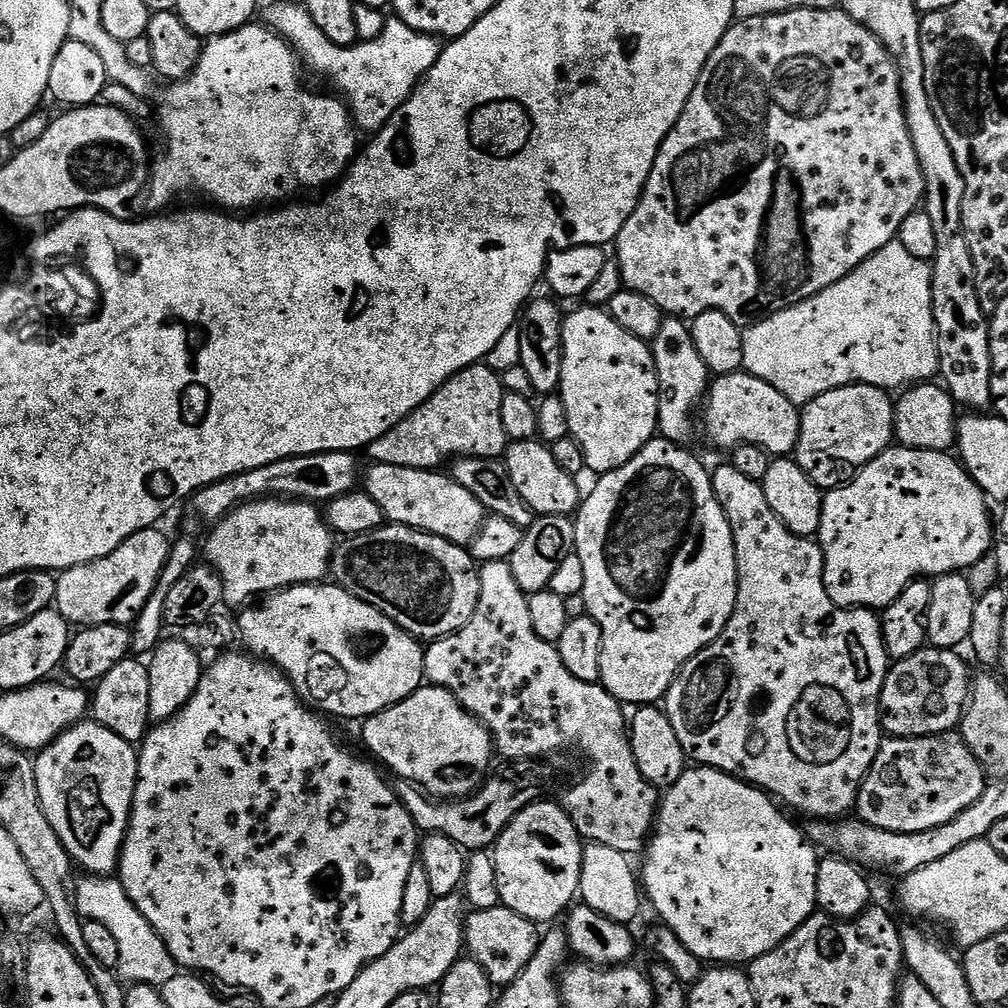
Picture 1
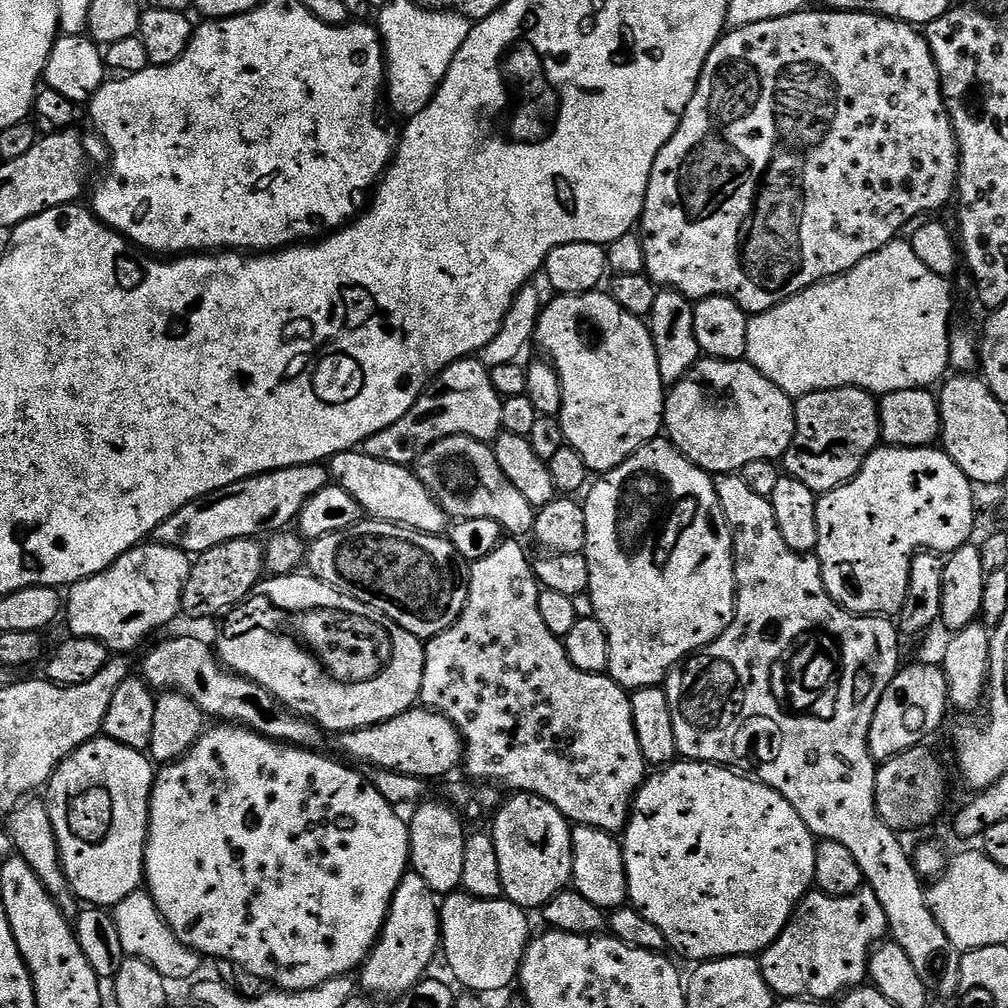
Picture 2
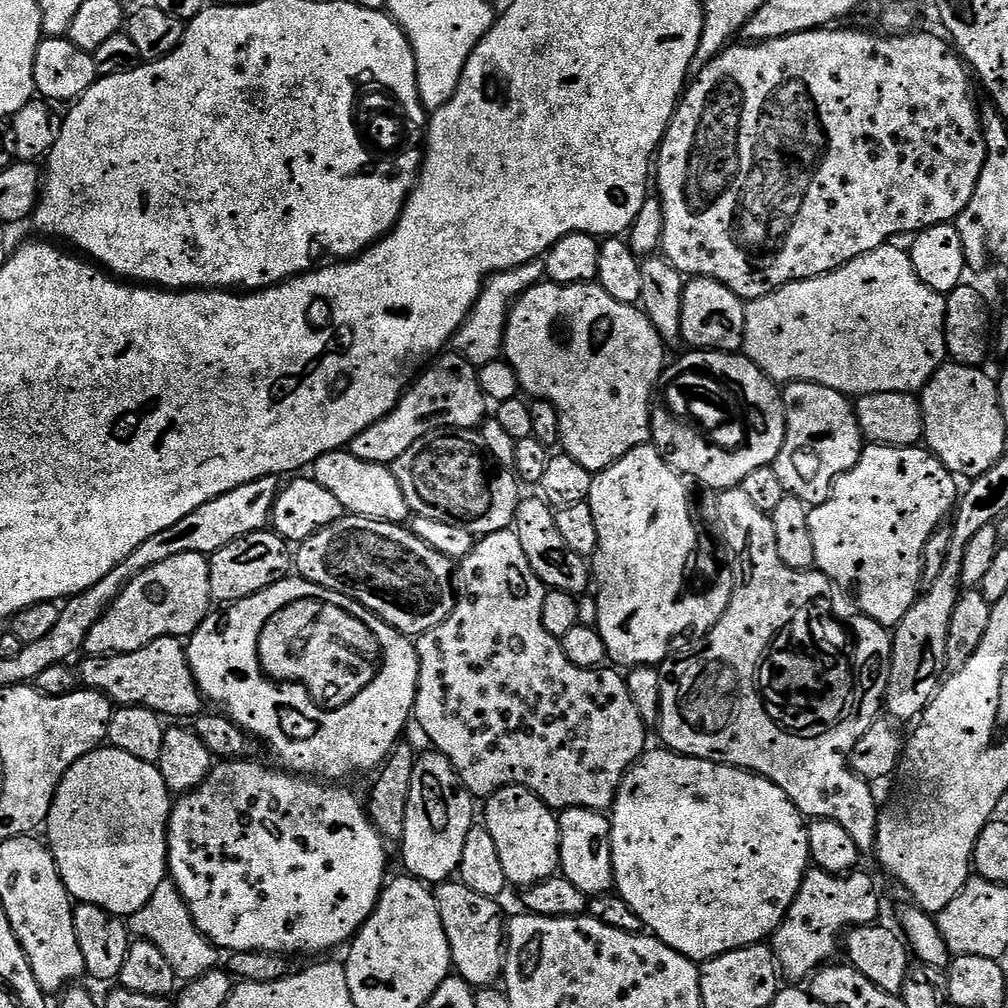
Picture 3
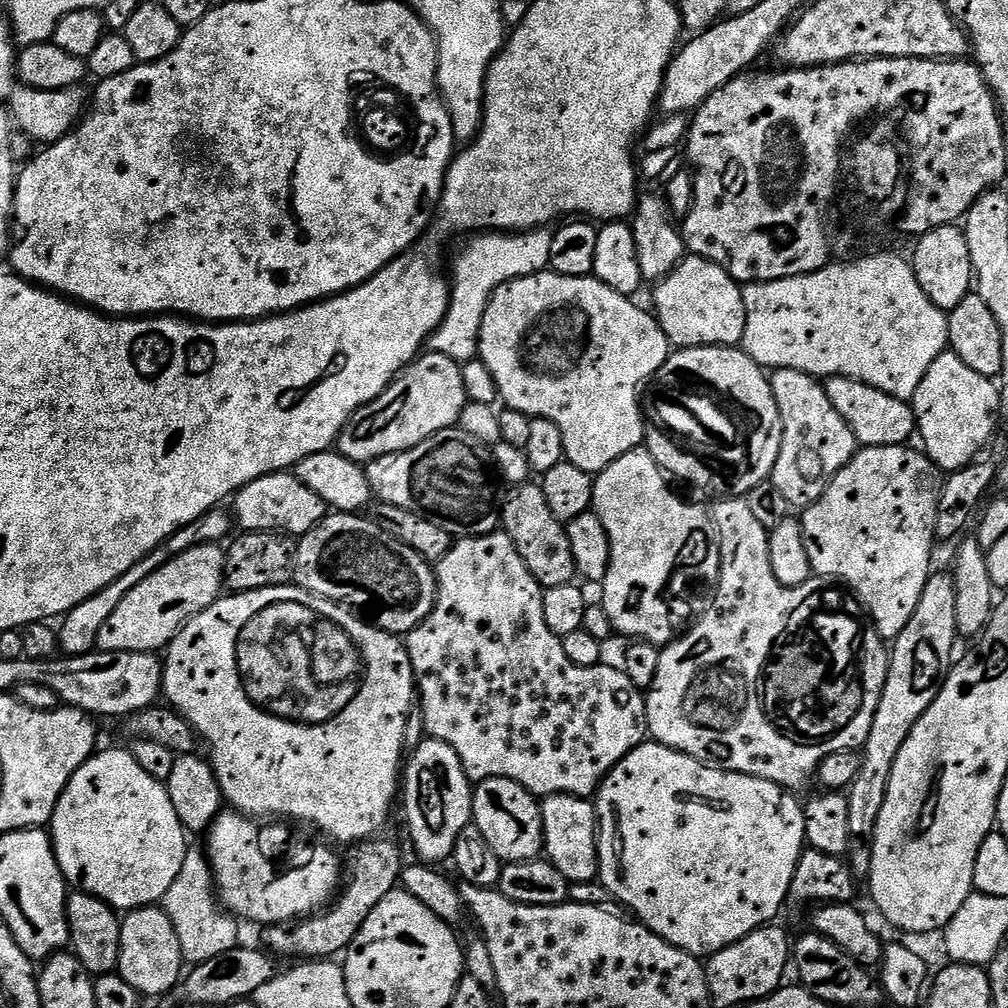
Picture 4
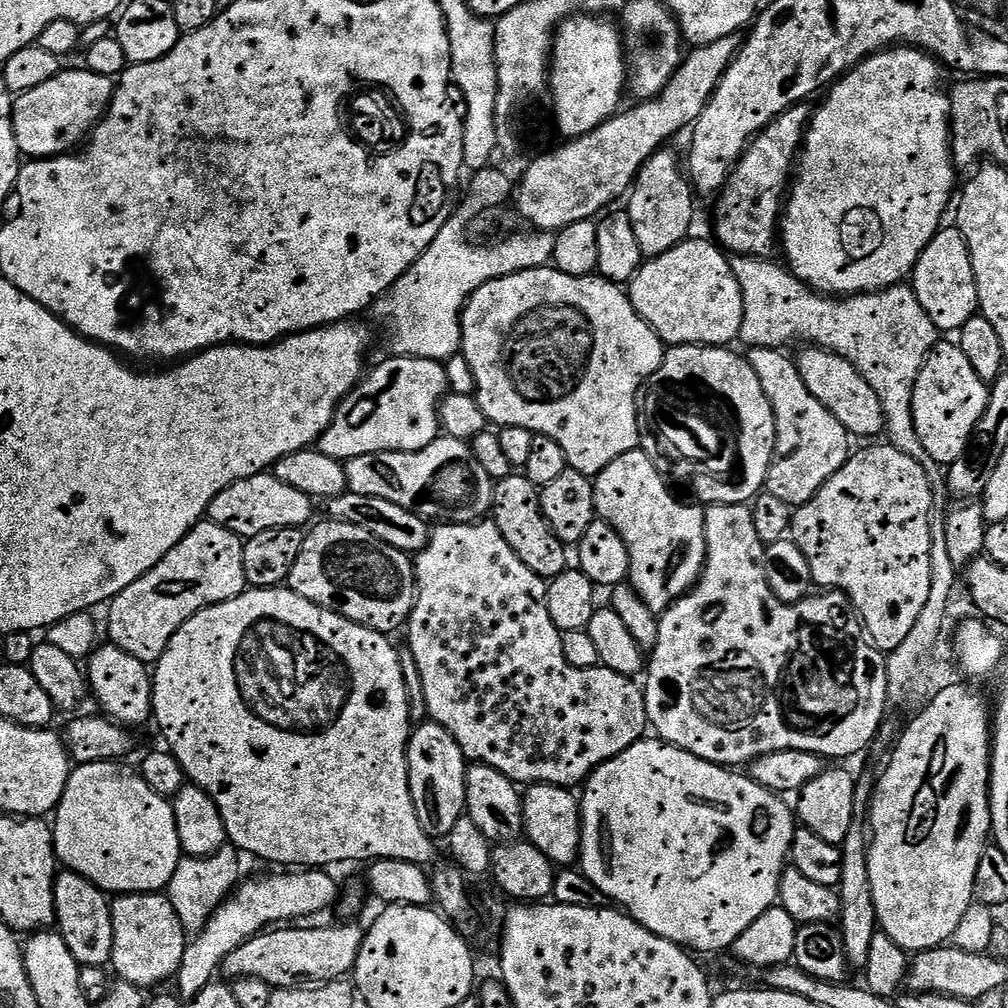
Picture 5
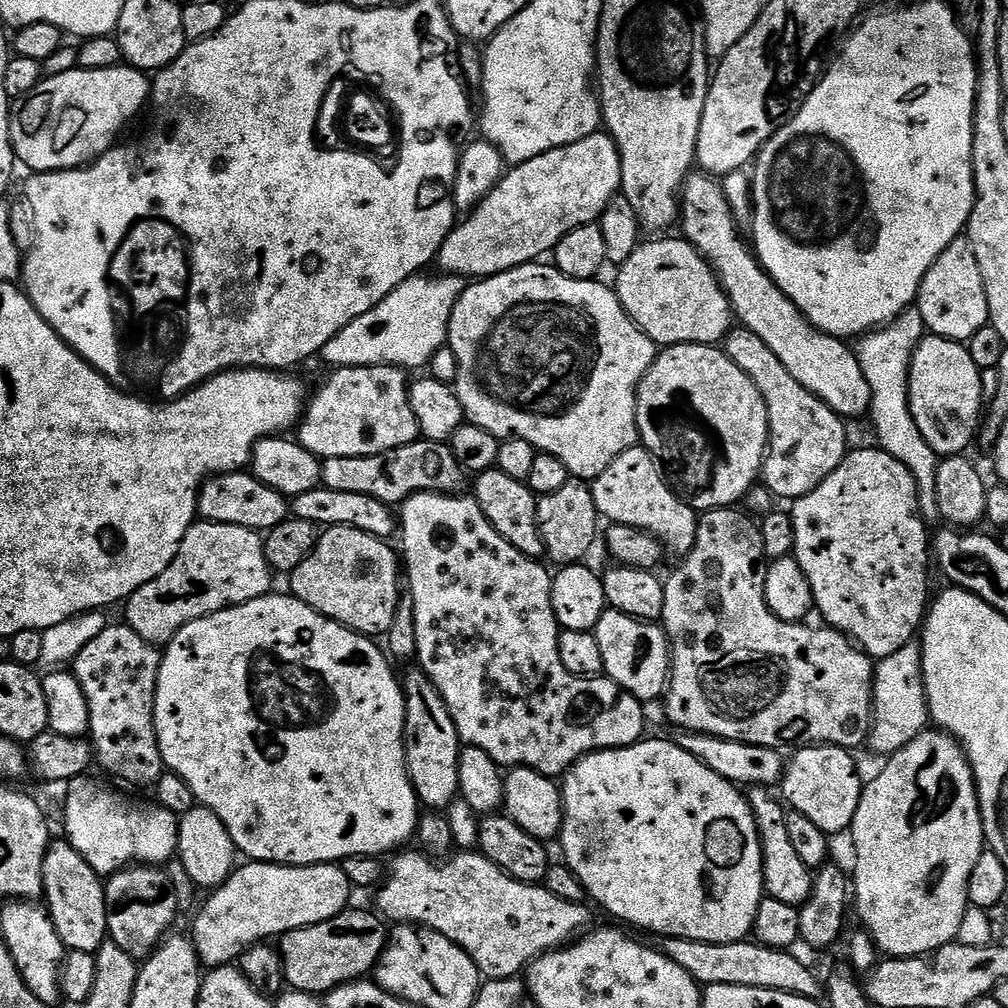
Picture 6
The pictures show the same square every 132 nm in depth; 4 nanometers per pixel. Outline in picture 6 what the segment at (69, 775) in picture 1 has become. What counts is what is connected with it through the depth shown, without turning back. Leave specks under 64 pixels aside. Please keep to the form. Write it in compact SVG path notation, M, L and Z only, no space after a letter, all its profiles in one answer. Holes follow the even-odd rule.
M85 774L71 781L67 785L68 797L64 800L64 828L66 833L66 839L69 844L74 846L74 850L78 850L78 854L82 854L82 858L86 858L86 862L90 862L90 866L95 872L102 878L107 878L114 872L119 872L120 869L129 866L135 866L137 864L151 864L153 866L164 866L167 865L167 860L177 855L176 847L178 846L178 830L180 829L180 821L176 815L170 810L161 808L159 804L155 802L149 802L149 804L139 804L136 800L123 800L116 792L111 792L108 788L103 788L96 780L91 780L91 775Z

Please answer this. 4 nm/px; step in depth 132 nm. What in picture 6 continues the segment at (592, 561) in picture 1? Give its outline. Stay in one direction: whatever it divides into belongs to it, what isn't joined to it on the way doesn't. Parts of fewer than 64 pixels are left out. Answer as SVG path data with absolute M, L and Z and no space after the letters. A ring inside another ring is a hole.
M637 446L618 454L604 473L591 481L590 487L596 508L605 521L646 530L669 553L677 552L677 557L683 558L691 552L696 541L697 509L677 495L656 457L647 448Z

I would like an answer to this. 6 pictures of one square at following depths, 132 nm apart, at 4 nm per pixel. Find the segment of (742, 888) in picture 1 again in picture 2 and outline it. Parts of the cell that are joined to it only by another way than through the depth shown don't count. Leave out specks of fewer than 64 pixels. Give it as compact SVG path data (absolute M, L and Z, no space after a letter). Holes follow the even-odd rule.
M681 759L675 764L653 771L645 779L643 786L636 791L636 798L632 802L632 815L628 818L628 826L622 833L622 847L624 850L624 865L628 879L628 898L631 907L646 918L646 922L654 922L663 934L667 947L677 948L684 956L689 956L692 962L706 960L721 960L724 956L756 956L776 941L778 934L788 925L793 912L800 904L800 899L807 896L813 887L814 858L816 857L817 837L802 822L798 810L782 798L770 786L760 783L755 778L747 780L739 771L719 764L702 764L698 760Z

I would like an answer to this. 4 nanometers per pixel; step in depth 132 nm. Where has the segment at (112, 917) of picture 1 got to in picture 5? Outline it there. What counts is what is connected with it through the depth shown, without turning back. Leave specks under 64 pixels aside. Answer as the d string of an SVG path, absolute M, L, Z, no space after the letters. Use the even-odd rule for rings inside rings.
M235 847L219 848L209 856L184 856L180 865L174 870L174 878L170 878L166 895L174 906L174 914L182 922L185 933L201 932L221 904L236 891L241 883L240 877L241 853Z

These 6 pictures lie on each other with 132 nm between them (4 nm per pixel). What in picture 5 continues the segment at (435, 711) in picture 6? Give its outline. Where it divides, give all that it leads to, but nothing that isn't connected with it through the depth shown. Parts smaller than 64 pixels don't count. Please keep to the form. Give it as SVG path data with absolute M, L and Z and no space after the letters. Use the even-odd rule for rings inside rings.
M424 722L408 738L408 781L414 810L422 830L433 838L447 838L465 815L468 768L458 742L440 724Z

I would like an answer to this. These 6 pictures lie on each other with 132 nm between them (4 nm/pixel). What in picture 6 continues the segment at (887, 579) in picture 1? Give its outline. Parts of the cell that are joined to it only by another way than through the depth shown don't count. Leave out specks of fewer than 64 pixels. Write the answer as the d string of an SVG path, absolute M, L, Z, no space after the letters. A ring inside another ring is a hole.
M878 446L871 447L849 451L834 474L791 505L790 515L794 522L794 555L806 578L810 578L815 611L824 615L827 627L844 633L869 656L882 661L894 650L913 643L930 607L930 532L920 515L918 490L910 470Z

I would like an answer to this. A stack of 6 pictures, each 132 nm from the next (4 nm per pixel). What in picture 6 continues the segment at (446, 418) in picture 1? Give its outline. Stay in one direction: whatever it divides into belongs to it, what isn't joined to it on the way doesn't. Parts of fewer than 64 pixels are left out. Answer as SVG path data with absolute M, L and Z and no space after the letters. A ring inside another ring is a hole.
M383 364L377 368L336 368L333 373L307 401L298 425L298 443L303 448L324 460L358 458L421 439L414 410L410 410L410 380L401 369Z

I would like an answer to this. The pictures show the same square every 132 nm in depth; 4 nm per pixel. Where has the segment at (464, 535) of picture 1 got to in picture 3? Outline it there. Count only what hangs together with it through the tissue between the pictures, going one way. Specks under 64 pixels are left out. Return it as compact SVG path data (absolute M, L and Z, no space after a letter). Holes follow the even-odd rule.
M351 450L327 452L312 463L310 476L318 482L318 486L323 486L334 494L334 498L338 498L338 502L342 502L347 515L399 525L409 519L406 494L402 494L402 486L398 486L398 478L387 464L366 462Z

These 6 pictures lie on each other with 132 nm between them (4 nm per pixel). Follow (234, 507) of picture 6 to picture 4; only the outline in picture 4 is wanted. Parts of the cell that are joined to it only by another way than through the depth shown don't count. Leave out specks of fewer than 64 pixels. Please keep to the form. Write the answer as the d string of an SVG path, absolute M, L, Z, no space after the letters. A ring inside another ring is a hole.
M291 471L275 472L250 482L235 493L234 520L244 532L278 532L299 538L318 526L326 515L326 506L310 486L306 486Z

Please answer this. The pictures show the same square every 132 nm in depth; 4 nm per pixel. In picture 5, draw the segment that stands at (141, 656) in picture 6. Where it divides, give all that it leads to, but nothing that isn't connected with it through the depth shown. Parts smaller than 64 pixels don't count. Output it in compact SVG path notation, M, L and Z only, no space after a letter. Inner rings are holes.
M104 642L86 660L86 679L91 695L100 703L99 711L108 719L137 730L153 719L152 677L149 665L134 654L126 654L117 644Z

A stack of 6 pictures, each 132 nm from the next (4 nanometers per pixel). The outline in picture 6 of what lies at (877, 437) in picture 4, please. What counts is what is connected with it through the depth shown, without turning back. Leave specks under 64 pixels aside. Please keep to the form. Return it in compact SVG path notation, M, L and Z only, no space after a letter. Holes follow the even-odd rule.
M696 170L685 179L683 189L678 201L678 228L681 228L683 239L693 244L698 251L704 255L705 260L716 270L716 277L724 287L724 292L728 295L728 300L732 303L732 311L735 319L739 321L748 331L758 334L770 350L778 357L778 362L806 386L826 406L830 406L842 418L848 416L860 416L869 411L872 406L872 391L870 382L866 382L866 374L862 374L862 366L858 362L855 351L851 347L847 348L845 341L838 336L831 336L812 325L807 318L800 313L798 306L786 298L783 290L768 277L760 261L756 259L756 253L750 247L749 241L740 237L740 232L736 229L736 216L732 213L732 204L728 201L728 196L724 193L724 188L719 179L708 175L703 170Z

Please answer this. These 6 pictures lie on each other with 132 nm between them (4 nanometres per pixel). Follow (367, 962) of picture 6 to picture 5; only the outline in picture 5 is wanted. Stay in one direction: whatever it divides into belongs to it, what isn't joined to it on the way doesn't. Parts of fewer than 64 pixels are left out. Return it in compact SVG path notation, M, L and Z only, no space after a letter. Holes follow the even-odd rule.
M342 922L346 924L332 924L329 928L294 928L298 926L276 926L271 930L264 930L259 935L254 935L245 944L238 946L238 950L234 950L234 954L230 954L224 959L224 967L222 969L223 975L228 975L229 981L238 980L241 977L246 978L258 978L262 982L269 984L273 990L279 990L281 988L302 988L305 986L319 986L322 984L332 984L335 980L344 980L345 977L355 969L356 963L358 962L358 952L362 950L362 942L364 941L365 929L359 928L356 924L350 924L354 922Z

